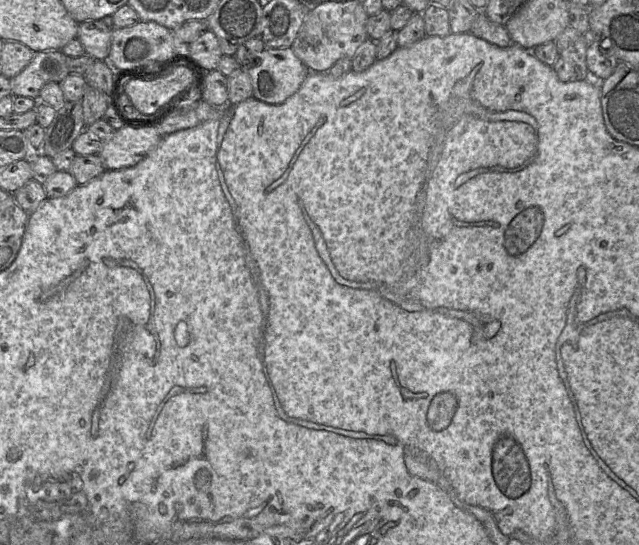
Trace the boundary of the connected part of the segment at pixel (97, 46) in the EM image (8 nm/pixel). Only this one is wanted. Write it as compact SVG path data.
M102 20L85 21L78 26L77 39L87 55L96 60L108 61L112 29Z

